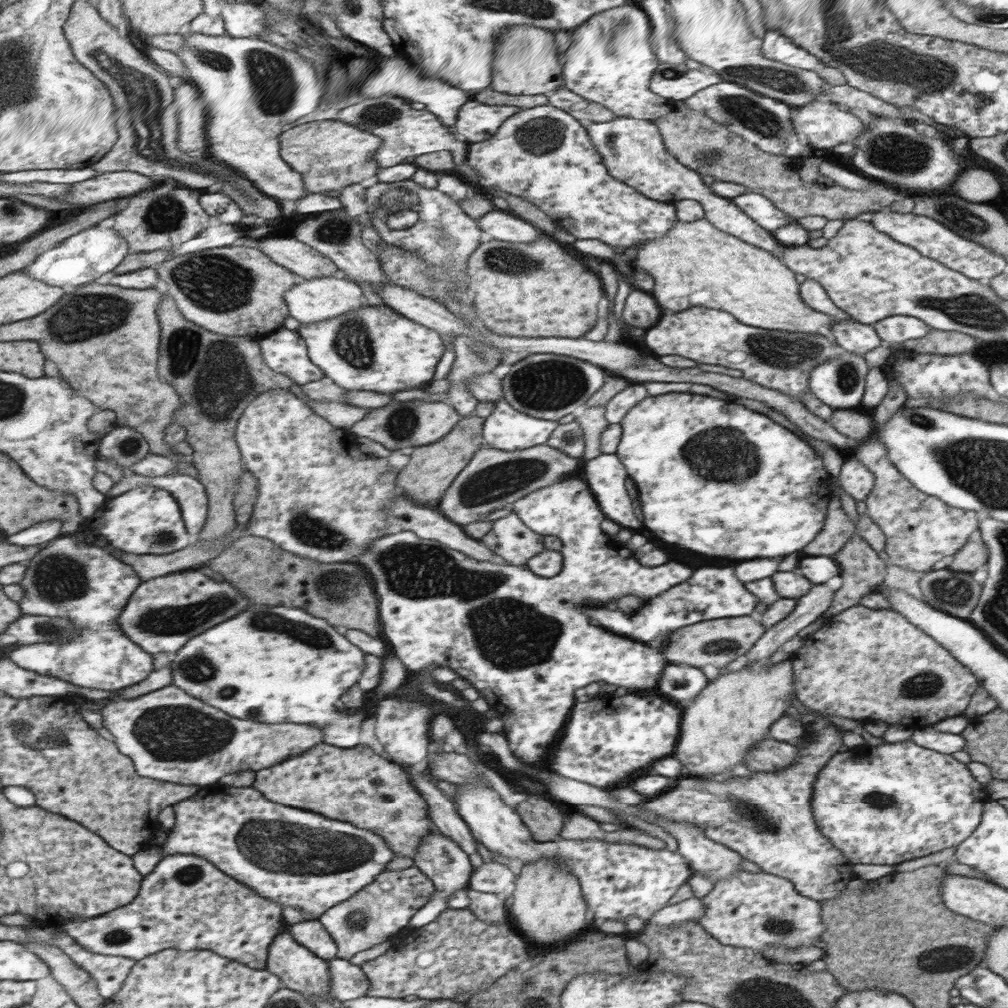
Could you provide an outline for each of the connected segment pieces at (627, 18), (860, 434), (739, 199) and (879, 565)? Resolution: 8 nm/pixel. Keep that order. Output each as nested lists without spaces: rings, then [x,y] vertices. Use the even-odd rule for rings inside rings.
[[[618,6],[604,10],[602,13],[594,14],[583,24],[568,32],[570,35],[569,47],[565,50],[563,58],[563,83],[564,87],[584,98],[595,102],[611,111],[615,117],[634,118],[637,120],[653,121],[667,112],[671,112],[673,103],[666,98],[661,98],[651,90],[647,90],[650,84],[651,72],[657,66],[655,56],[647,44],[647,34],[649,34],[649,20],[641,9],[633,6]]]
[[[851,409],[833,410],[828,422],[839,434],[851,438],[854,442],[863,442],[873,436],[872,419]]]
[[[757,193],[739,194],[731,198],[731,202],[768,233],[796,222],[796,219],[785,215],[769,199]]]
[[[857,530],[853,532],[853,536],[847,539],[847,542],[841,546],[841,550],[839,550],[833,558],[839,565],[839,576],[842,582],[841,586],[835,590],[829,608],[821,615],[824,621],[835,616],[835,614],[839,614],[842,610],[859,605],[859,600],[861,600],[862,596],[873,592],[873,588],[881,584],[884,576],[883,561],[879,558],[878,554],[872,550],[869,544],[857,534]]]

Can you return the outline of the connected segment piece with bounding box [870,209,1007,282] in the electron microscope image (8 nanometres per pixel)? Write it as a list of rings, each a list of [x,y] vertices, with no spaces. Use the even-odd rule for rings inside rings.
[[[879,209],[879,211],[871,213],[870,224],[875,226],[875,230],[895,239],[895,242],[914,247],[925,258],[931,258],[935,262],[942,263],[942,266],[958,271],[966,278],[986,282],[998,277],[999,274],[1004,274],[1003,270],[1007,270],[1007,258],[993,254],[989,248],[981,246],[977,242],[971,242],[970,239],[962,235],[955,234],[955,231],[949,230],[946,226],[941,226],[941,223],[927,215],[913,214],[912,212],[903,214],[890,212],[888,209]]]

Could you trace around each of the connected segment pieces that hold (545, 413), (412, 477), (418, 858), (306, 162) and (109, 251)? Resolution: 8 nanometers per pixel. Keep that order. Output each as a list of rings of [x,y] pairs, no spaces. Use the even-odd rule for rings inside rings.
[[[528,354],[513,363],[507,374],[500,380],[503,400],[517,412],[541,420],[557,421],[565,414],[577,413],[583,408],[587,398],[603,384],[603,372],[584,360],[557,354]]]
[[[474,413],[460,418],[453,428],[439,441],[430,445],[414,447],[409,455],[409,462],[405,468],[398,471],[394,485],[401,488],[403,496],[413,504],[427,506],[435,504],[442,498],[443,493],[454,482],[454,478],[462,472],[463,467],[471,460],[473,453],[483,444],[482,428],[485,418],[477,417]]]
[[[429,830],[429,834],[423,836],[422,841],[415,848],[415,854],[413,854],[412,859],[414,866],[418,867],[431,880],[431,883],[434,884],[434,893],[427,899],[427,904],[423,905],[410,918],[410,930],[425,926],[425,924],[429,924],[429,922],[435,920],[448,907],[447,898],[455,892],[468,887],[469,876],[471,876],[473,870],[469,864],[468,855],[453,840],[443,836],[443,834],[435,834],[433,830]]]
[[[332,118],[295,125],[279,135],[279,142],[282,157],[302,174],[305,186],[311,193],[341,191],[377,174],[374,154],[382,144],[381,138],[341,120]]]
[[[96,226],[67,237],[57,247],[41,253],[33,264],[22,272],[34,280],[39,280],[50,286],[65,288],[65,286],[83,287],[93,284],[103,276],[110,276],[129,255],[129,242],[115,228],[99,229]]]

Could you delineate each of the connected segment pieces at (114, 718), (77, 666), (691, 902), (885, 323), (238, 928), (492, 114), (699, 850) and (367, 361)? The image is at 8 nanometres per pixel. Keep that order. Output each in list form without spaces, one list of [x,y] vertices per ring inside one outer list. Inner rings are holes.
[[[169,684],[135,699],[120,699],[109,702],[101,711],[104,716],[104,726],[115,737],[114,742],[122,754],[129,756],[138,774],[144,778],[171,782],[181,785],[209,786],[219,782],[223,776],[239,772],[239,770],[261,770],[277,766],[289,758],[301,756],[315,748],[317,744],[325,742],[325,732],[305,724],[267,724],[255,720],[241,720],[235,716],[219,710],[191,694],[179,686]]]
[[[73,535],[49,541],[47,547],[43,547],[35,558],[25,563],[27,564],[25,579],[20,582],[25,588],[26,596],[20,604],[23,614],[71,619],[79,630],[75,634],[75,640],[71,642],[37,642],[37,644],[17,646],[10,656],[15,664],[43,676],[55,676],[83,688],[97,688],[111,693],[143,682],[155,670],[153,655],[133,642],[117,622],[131,596],[141,585],[133,566],[117,560],[115,556],[111,556],[109,550],[105,552],[105,549],[95,544],[79,544]]]
[[[691,897],[671,906],[665,906],[654,913],[654,916],[649,918],[648,923],[676,928],[685,922],[698,923],[701,916],[703,916],[703,903],[698,898]]]
[[[899,316],[883,318],[872,324],[875,335],[883,346],[887,348],[895,344],[914,343],[923,338],[930,326],[915,317]]]
[[[164,853],[153,871],[144,876],[142,890],[131,904],[97,918],[67,922],[63,929],[93,954],[124,956],[138,961],[167,949],[184,952],[212,950],[255,969],[267,969],[270,946],[275,936],[289,927],[283,911],[283,905],[256,894],[246,884],[219,870],[209,859],[194,854]]]
[[[469,98],[457,109],[454,130],[465,142],[481,142],[494,136],[499,125],[518,111],[515,106],[485,105]]]
[[[660,820],[659,825],[676,839],[678,853],[687,861],[691,874],[714,872],[720,874],[717,879],[726,880],[737,871],[743,871],[740,865],[743,858],[727,846],[707,839],[700,826],[669,820]]]
[[[363,306],[325,322],[301,323],[298,332],[307,343],[310,359],[325,372],[325,377],[329,377],[346,390],[371,390],[389,394],[397,390],[423,389],[427,387],[427,382],[433,376],[435,364],[443,354],[440,336],[387,306]]]

